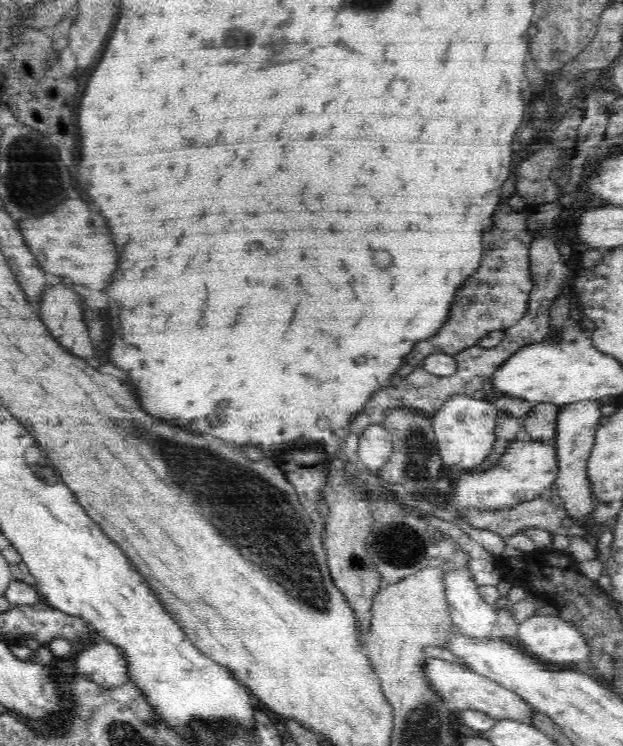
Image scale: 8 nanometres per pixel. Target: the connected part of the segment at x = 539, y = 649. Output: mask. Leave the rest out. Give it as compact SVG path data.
M534 615L518 623L518 643L524 646L525 652L538 658L552 668L560 668L566 664L576 664L588 660L590 649L582 633L570 621L556 615Z

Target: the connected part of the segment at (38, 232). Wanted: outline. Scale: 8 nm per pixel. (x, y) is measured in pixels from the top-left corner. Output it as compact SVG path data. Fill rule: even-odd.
M66 200L48 214L22 218L18 222L18 229L44 272L52 272L66 278L71 284L76 282L92 290L104 290L106 286L110 286L120 262L120 254L114 250L116 246L106 220L84 200ZM96 234L100 234L100 238L90 238Z

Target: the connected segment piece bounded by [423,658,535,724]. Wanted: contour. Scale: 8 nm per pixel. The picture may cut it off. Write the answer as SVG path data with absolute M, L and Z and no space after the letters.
M429 658L423 664L423 673L429 682L429 687L443 700L457 708L458 711L466 709L478 710L486 713L496 720L510 719L526 724L531 724L535 712L521 696L500 686L497 682L486 676L467 670L464 664Z

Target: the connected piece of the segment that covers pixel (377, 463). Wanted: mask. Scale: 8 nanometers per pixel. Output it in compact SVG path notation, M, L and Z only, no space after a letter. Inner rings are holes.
M383 425L367 426L359 436L358 458L371 473L378 472L393 453L393 441Z

